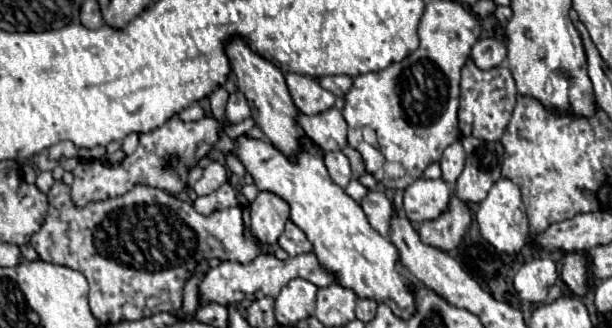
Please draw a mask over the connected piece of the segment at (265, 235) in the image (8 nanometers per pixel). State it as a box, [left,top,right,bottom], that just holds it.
[249,190,289,244]

